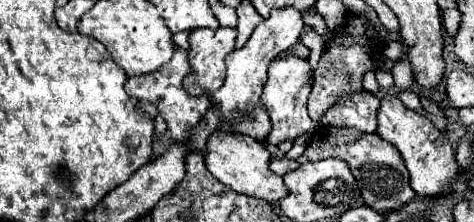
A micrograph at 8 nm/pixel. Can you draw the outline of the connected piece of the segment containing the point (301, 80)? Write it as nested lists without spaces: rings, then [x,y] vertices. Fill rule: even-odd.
[[[298,57],[278,59],[278,61],[270,63],[268,81],[266,81],[262,97],[260,97],[262,105],[266,107],[270,121],[272,121],[272,129],[266,137],[268,145],[280,145],[282,141],[294,141],[296,137],[312,133],[314,129],[318,129],[316,121],[312,121],[308,117],[308,111],[306,111],[306,99],[308,99],[308,93],[310,93],[308,75],[310,75],[308,63],[298,59]]]

